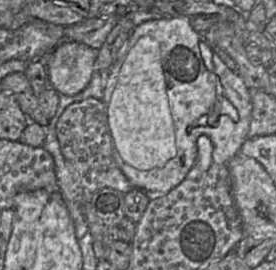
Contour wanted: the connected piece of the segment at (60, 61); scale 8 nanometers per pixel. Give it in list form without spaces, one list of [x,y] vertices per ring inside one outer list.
[[[62,41],[45,57],[51,87],[67,96],[78,94],[89,84],[96,58],[96,49],[83,43]]]

